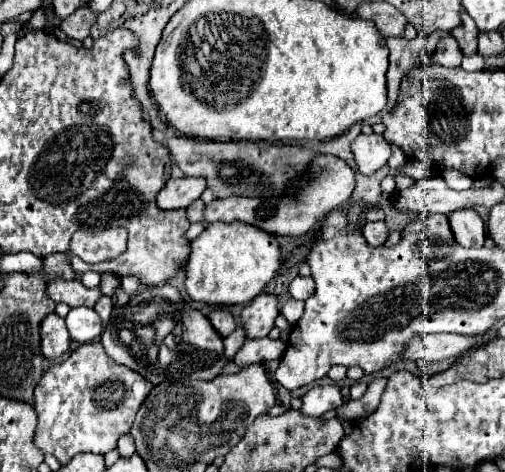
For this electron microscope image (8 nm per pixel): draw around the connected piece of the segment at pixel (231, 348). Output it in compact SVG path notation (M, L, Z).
M237 326L237 330L225 338L225 348L227 348L227 358L233 360L233 356L237 354L237 350L243 346L247 334L245 334L245 328L243 326Z

